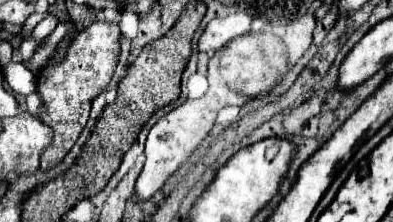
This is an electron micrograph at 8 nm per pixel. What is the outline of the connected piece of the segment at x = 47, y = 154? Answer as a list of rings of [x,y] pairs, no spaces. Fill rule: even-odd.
[[[94,22],[86,30],[80,30],[70,44],[66,56],[60,62],[52,62],[40,70],[36,78],[36,92],[42,98],[40,120],[44,120],[54,130],[54,140],[42,150],[40,168],[48,170],[56,166],[74,146],[80,132],[84,130],[92,100],[110,82],[120,56],[120,28],[114,22]]]

